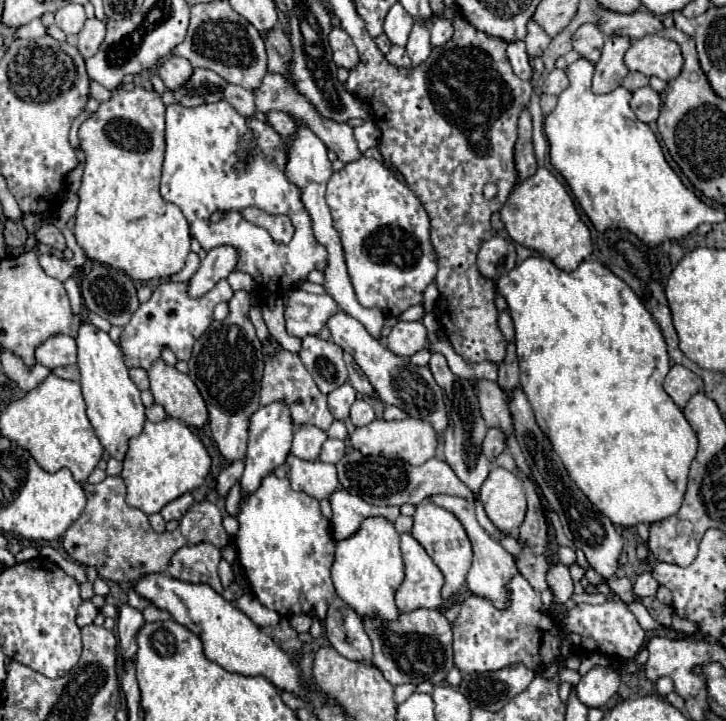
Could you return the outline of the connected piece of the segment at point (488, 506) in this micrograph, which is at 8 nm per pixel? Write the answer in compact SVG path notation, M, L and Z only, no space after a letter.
M492 467L480 487L480 501L488 519L508 533L516 533L526 515L526 495L520 479L504 469Z

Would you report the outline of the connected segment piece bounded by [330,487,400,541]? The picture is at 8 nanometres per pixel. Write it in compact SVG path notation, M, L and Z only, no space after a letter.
M338 487L330 495L332 505L332 537L336 541L354 535L362 523L362 519L372 515L382 515L390 521L396 521L400 515L398 507L374 507L366 501L358 499L358 495L350 495L350 491Z

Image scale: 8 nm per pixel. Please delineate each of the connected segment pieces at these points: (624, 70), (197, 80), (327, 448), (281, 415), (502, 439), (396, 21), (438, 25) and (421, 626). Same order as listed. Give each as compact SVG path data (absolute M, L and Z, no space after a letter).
M608 37L602 55L596 61L596 71L592 79L594 93L610 93L620 87L622 79L628 75L628 67L624 65L624 53L630 47L628 37Z
M194 69L190 81L174 91L174 97L180 105L194 107L196 105L196 95L200 95L206 103L216 103L224 97L224 87L228 81L224 81L218 73L210 69Z
M328 439L322 447L322 453L320 453L320 459L324 463L338 463L338 459L342 459L344 455L344 441L340 439Z
M272 403L266 407L260 407L250 417L250 441L248 441L248 453L246 453L246 469L240 479L240 493L242 497L252 495L258 489L258 483L270 475L276 467L286 463L286 455L290 453L292 445L292 421L290 411L284 403Z
M496 427L488 429L486 439L484 439L484 443L482 443L482 453L484 453L490 461L494 461L494 457L500 455L502 451L506 451L506 435L504 435L504 431L498 431Z
M396 3L396 5L392 5L392 9L388 11L388 15L384 19L384 33L388 35L392 45L404 47L408 41L412 23L414 23L414 19L404 11L404 7L400 3Z
M436 19L434 25L430 27L430 33L432 33L432 45L438 47L438 45L444 45L452 37L454 29L452 29L452 23L450 21Z
M418 609L410 613L400 613L396 621L386 621L378 617L362 617L364 631L374 647L374 665L392 685L430 681L432 685L442 685L446 673L454 667L452 661L452 627L446 617L436 609Z

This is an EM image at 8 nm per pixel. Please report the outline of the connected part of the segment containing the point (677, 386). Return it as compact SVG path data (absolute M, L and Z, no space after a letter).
M672 365L670 373L664 379L664 391L674 399L674 403L680 409L690 401L692 395L700 393L702 387L704 387L702 379L682 365Z

